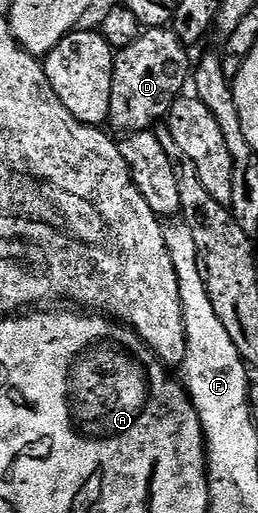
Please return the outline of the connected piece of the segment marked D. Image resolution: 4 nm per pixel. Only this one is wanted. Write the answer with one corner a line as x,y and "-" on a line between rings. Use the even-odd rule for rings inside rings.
169,26
146,27
136,41
121,48
115,54
112,69
109,126
121,133
133,133
151,130
159,121
165,120
176,96
185,92
182,91
185,87
187,90
192,75
192,59
190,63
190,55
186,51
189,51
187,44
182,43

